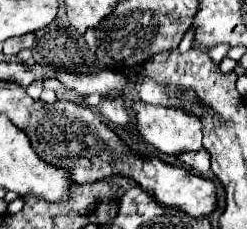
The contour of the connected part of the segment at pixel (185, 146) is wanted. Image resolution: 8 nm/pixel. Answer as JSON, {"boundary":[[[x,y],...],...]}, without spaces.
{"boundary":[[[135,102],[133,112],[135,112],[135,120],[137,120],[135,124],[137,124],[139,136],[147,144],[155,146],[161,154],[179,156],[185,152],[201,150],[201,120],[197,116],[187,114],[183,110],[153,106],[153,104],[145,104],[145,102]]]}

